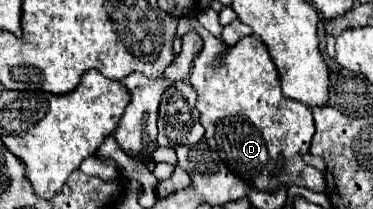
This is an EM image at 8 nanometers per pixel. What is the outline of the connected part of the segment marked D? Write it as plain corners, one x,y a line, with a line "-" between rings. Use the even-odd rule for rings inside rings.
181,17
178,21
177,32
175,33
175,57
181,51
181,41
190,31
195,31
203,39
203,49
191,67
191,85
197,91
197,111
201,113
199,121
205,127
205,141
215,151
223,163
243,181
253,185
257,191
277,191
281,185
299,185
309,191
325,191
325,177
321,171
309,167
303,163
303,155
309,151
311,137
315,133
315,123
313,123
313,113
311,109
301,103
293,101
283,95
279,75
275,69
275,63
271,61
271,55
267,53
265,43
257,37
243,37
235,47
229,49
225,59
217,61
217,53
223,49
223,43
205,28
199,25
197,18

